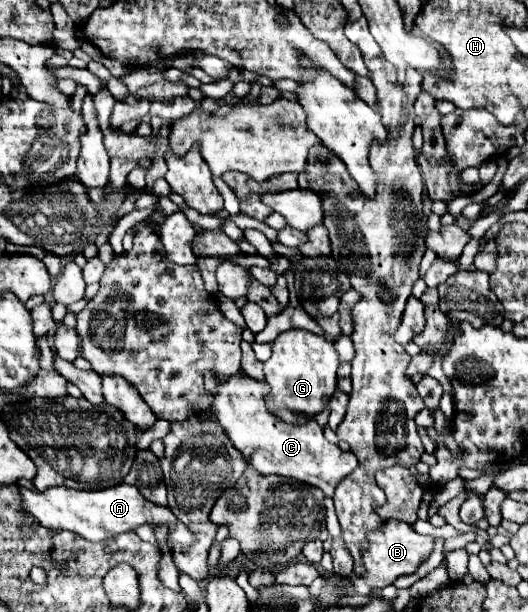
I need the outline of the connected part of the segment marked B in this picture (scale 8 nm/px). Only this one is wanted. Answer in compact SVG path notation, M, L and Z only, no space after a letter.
M381 530L381 532L371 532L369 538L369 550L363 552L363 562L365 562L365 572L361 576L351 574L349 578L353 580L351 588L343 588L345 576L335 576L335 588L339 594L369 594L373 588L385 588L393 584L399 576L405 574L415 574L421 562L429 560L435 540L429 536L421 536L413 530Z

